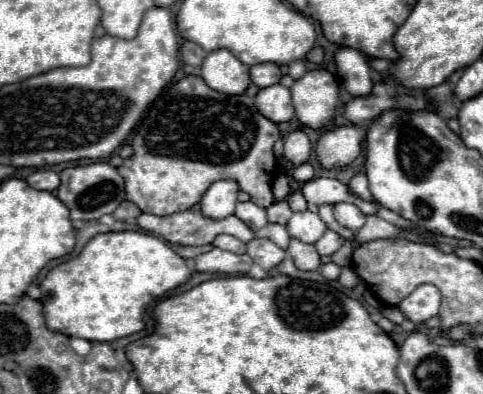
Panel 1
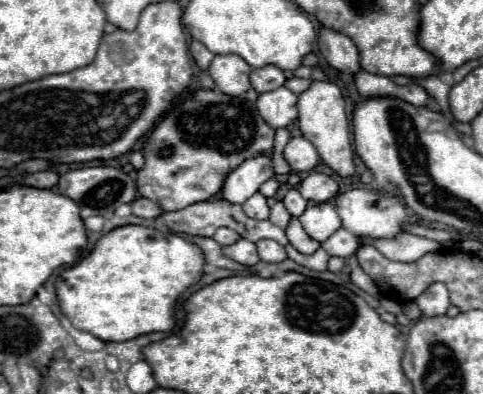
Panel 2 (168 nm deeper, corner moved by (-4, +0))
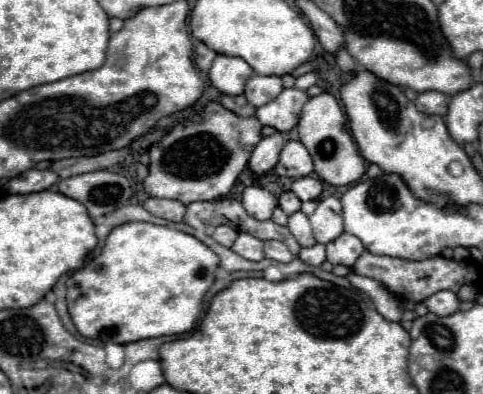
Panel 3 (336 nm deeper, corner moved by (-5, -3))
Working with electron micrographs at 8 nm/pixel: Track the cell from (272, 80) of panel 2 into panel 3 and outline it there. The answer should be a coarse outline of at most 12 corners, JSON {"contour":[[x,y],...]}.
{"contour":[[254,74],[244,96],[252,106],[274,100],[282,92],[280,76]]}

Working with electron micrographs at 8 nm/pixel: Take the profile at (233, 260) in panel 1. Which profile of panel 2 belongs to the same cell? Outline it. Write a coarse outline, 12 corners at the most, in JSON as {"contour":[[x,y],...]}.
{"contour":[[239,239],[223,247],[241,265],[259,263],[255,243]]}

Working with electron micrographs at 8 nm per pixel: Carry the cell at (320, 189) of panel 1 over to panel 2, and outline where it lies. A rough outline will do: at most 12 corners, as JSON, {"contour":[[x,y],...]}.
{"contour":[[307,175],[299,193],[315,203],[331,201],[339,193],[333,177]]}

